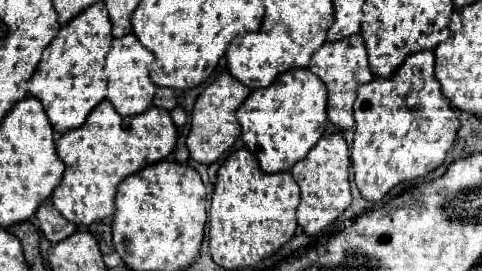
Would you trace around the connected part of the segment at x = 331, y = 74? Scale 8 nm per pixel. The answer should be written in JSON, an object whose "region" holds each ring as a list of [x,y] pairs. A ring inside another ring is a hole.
{"region":[[[351,35],[343,41],[337,43],[325,43],[317,49],[317,53],[309,61],[311,73],[315,73],[329,89],[329,99],[327,99],[327,117],[333,125],[339,129],[351,129],[355,125],[353,121],[353,101],[355,101],[355,91],[361,83],[369,83],[373,79],[373,73],[367,63],[367,49],[361,39],[361,35]]]}

